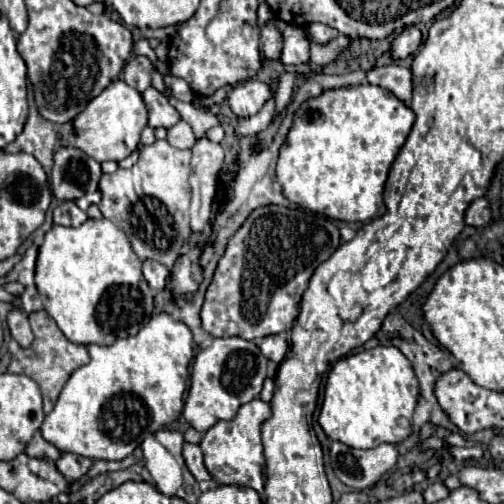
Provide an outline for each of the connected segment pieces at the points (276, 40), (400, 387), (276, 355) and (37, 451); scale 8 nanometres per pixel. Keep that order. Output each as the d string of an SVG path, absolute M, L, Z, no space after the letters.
M268 22L260 32L260 46L268 60L278 60L282 54L282 34L274 28L272 22Z
M376 346L372 350L356 352L340 358L332 366L318 424L328 438L352 448L376 448L384 442L398 444L412 432L412 428L407 427L412 427L409 420L412 420L418 394L416 374L400 350L394 346Z
M274 334L274 336L264 336L260 342L258 342L262 354L272 360L272 362L280 362L284 358L284 354L288 352L288 342L282 334Z
M40 432L34 434L32 442L30 442L28 448L26 448L26 454L28 454L30 458L40 458L40 460L48 460L48 462L56 462L56 460L62 456L60 450L58 450L56 446L52 446L50 442L46 442Z

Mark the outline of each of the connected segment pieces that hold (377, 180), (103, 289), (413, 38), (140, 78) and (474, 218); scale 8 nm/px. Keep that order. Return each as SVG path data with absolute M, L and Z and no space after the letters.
M358 84L324 90L320 96L302 102L294 112L292 128L288 130L286 140L280 146L276 180L290 202L304 206L312 212L346 222L374 220L382 216L386 210L382 200L384 182L388 178L388 170L396 154L400 152L404 140L410 134L412 124L414 112L404 102L400 102L392 92L380 86Z
M88 218L78 228L66 228L54 224L46 232L44 242L38 248L36 288L42 298L44 310L56 320L58 328L70 342L84 346L88 344L110 346L116 338L136 334L150 320L154 300L148 290L148 284L144 282L144 276L140 274L140 266L142 262L132 252L128 236L106 218L100 220Z
M408 26L402 30L400 36L396 36L396 40L392 42L392 56L394 58L408 58L412 54L418 52L422 44L422 34L416 26Z
M134 56L128 60L124 68L124 82L136 88L138 92L144 92L152 82L152 72L154 72L154 66L146 56Z
M476 198L470 202L466 214L464 214L464 222L468 226L484 226L490 222L490 208L486 198Z

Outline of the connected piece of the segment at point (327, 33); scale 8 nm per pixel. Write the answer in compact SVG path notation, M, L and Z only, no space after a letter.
M310 24L308 34L314 44L328 44L330 40L334 40L338 36L338 32L326 24Z

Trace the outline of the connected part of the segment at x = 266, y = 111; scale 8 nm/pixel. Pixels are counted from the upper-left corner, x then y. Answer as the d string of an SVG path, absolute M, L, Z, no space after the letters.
M270 98L266 102L266 106L256 114L256 116L248 116L244 120L238 120L236 128L234 128L234 134L238 138L244 138L244 136L254 136L254 134L260 134L262 130L268 128L270 120L272 120L272 114L274 114L274 100Z

